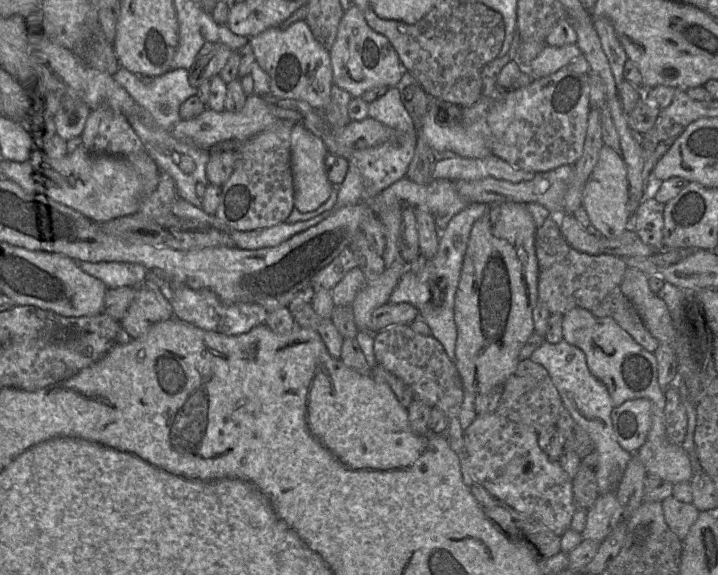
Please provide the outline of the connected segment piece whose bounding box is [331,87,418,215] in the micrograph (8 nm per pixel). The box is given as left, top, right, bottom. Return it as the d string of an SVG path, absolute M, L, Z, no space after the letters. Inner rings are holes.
M389 87L387 92L378 100L369 104L368 117L390 127L394 131L393 137L385 143L355 150L348 158L348 171L342 183L336 185L338 198L331 209L331 215L339 209L366 201L393 183L406 177L408 166L414 156L417 146L417 125L402 103L401 95L396 87Z

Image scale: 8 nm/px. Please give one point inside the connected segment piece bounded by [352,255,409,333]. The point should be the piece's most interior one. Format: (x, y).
(375, 293)

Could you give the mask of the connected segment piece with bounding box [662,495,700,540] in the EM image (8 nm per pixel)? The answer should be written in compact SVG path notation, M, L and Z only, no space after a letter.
M672 495L662 501L665 521L670 529L683 540L696 522L700 511L692 503L683 503Z

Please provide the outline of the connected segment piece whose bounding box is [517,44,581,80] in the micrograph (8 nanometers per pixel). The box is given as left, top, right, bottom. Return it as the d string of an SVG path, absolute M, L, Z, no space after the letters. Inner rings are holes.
M577 44L562 47L545 46L529 64L523 64L519 60L517 64L521 72L538 80L559 71L561 68L567 68L580 55L581 51Z

